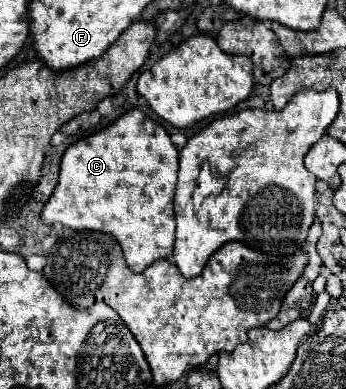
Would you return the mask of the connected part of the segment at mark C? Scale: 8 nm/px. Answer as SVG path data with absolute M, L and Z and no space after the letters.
M129 110L107 128L81 138L61 158L59 182L43 206L45 224L63 224L73 230L113 234L133 272L173 254L175 214L173 194L179 172L179 150L165 128L141 110Z

